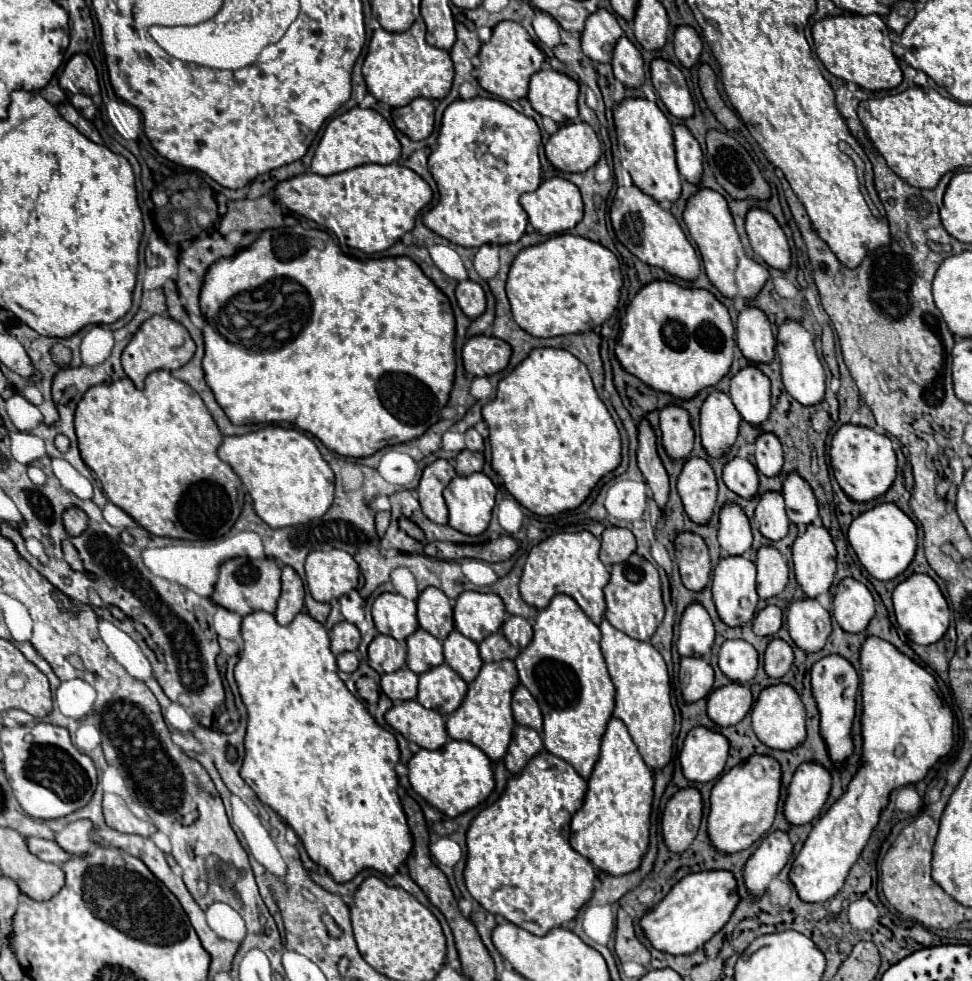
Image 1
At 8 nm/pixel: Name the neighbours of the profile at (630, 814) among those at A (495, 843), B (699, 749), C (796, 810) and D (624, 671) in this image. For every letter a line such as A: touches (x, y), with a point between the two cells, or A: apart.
A: touches (570, 833)
B: apart
C: apart
D: touches (634, 743)

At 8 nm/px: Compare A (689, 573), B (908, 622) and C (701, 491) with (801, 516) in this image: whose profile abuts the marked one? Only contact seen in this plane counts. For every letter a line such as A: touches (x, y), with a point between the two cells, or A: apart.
A: apart
B: apart
C: apart

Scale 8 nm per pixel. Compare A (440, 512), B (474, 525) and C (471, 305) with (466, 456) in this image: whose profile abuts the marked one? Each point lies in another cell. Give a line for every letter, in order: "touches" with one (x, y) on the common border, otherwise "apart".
A: touches (454, 468)
B: touches (469, 474)
C: apart

